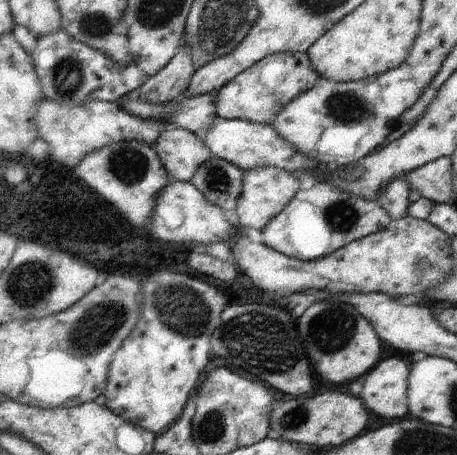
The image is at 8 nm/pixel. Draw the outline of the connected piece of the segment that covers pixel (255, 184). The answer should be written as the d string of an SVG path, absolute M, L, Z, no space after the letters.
M255 167L244 171L241 182L241 193L237 197L237 208L233 215L239 226L260 231L286 207L286 204L292 200L300 189L300 182L294 174L279 167Z

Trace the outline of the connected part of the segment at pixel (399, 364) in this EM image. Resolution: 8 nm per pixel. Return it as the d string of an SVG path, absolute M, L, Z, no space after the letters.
M384 358L364 376L359 395L372 415L391 422L409 416L407 408L409 368L400 358Z

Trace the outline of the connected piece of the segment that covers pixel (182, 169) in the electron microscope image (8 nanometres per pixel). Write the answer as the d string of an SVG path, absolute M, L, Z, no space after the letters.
M175 126L164 128L152 148L167 174L183 182L189 182L194 172L212 157L198 136Z

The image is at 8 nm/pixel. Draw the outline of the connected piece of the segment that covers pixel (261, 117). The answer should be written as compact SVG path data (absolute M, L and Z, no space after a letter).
M304 52L273 53L233 77L215 92L215 114L231 120L271 125L275 115L303 91L311 90L320 80Z

